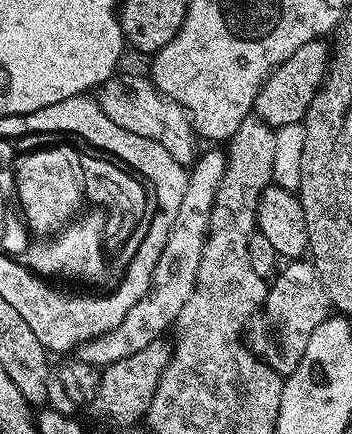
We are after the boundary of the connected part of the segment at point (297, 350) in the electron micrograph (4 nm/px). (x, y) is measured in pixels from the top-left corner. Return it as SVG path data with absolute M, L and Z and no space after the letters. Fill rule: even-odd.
M287 262L269 284L261 312L245 328L245 342L273 371L283 377L291 375L298 368L300 357L304 357L304 349L308 346L316 325L320 325L320 321L324 321L331 311L330 299L326 296L313 262Z

